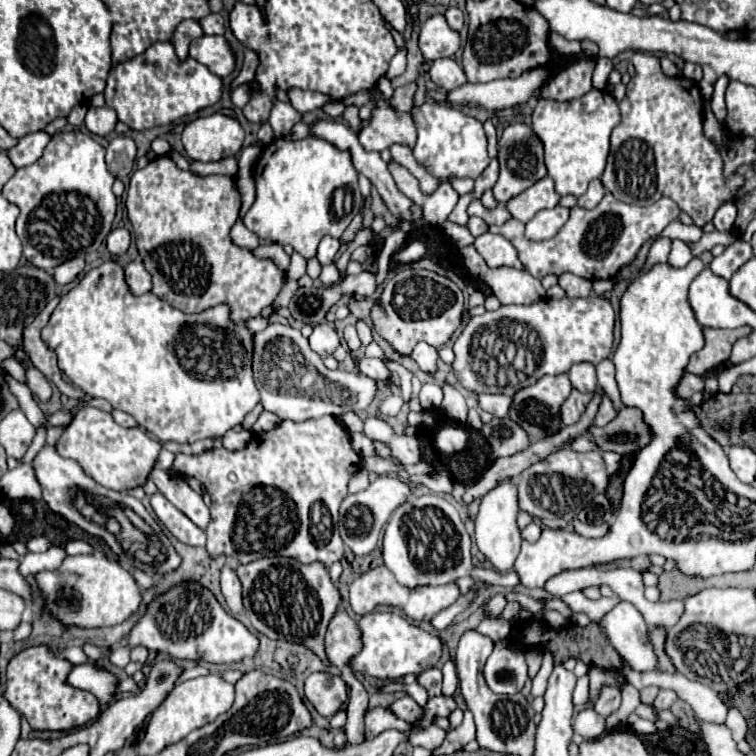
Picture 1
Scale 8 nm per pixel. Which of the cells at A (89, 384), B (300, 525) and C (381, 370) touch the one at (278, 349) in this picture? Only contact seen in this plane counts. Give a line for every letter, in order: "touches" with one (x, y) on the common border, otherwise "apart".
A: touches (252, 369)
B: touches (308, 419)
C: touches (367, 376)

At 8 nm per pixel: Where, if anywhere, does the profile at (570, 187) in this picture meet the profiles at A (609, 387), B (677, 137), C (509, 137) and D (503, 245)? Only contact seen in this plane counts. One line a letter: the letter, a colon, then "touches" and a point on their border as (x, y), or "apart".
A: apart
B: touches (609, 138)
C: touches (543, 147)
D: apart

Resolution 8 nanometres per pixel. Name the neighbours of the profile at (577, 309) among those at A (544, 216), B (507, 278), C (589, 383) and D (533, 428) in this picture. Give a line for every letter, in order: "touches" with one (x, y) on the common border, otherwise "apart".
A: apart
B: touches (523, 304)
C: touches (581, 362)
D: touches (547, 374)

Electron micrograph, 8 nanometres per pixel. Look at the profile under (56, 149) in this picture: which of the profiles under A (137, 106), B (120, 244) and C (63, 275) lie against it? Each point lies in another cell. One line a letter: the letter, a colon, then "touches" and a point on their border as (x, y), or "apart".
A: apart
B: touches (106, 237)
C: touches (67, 260)

